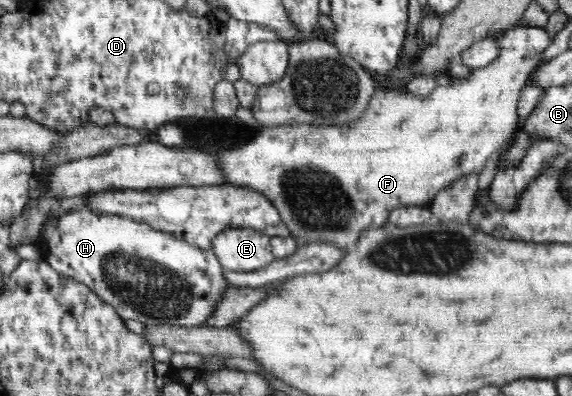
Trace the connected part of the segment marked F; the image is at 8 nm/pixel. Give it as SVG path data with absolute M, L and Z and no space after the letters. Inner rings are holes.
M513 27L503 30L496 36L496 43L498 53L489 65L482 66L479 69L471 71L466 77L453 78L450 86L437 86L431 90L429 94L421 96L421 94L413 94L407 89L397 91L377 91L373 94L373 99L369 101L365 111L356 120L348 121L344 124L337 124L334 126L319 126L315 124L287 124L283 126L264 127L258 136L253 136L249 143L239 145L231 151L225 151L221 155L215 155L215 164L222 173L222 179L226 183L234 186L245 186L256 189L259 193L265 194L274 206L279 210L280 217L283 222L291 228L291 236L296 240L297 245L304 245L311 242L333 244L340 250L351 249L357 245L361 232L367 229L379 229L385 226L389 221L390 213L401 206L423 206L426 207L432 199L442 189L449 187L461 177L467 175L479 175L481 169L485 167L488 158L495 153L495 151L505 151L512 139L516 135L521 122L517 116L517 100L519 93L525 88L527 84L531 85L531 79L539 65L544 63L543 53L545 53L549 44L551 44L552 37L547 34L545 28L539 27Z

